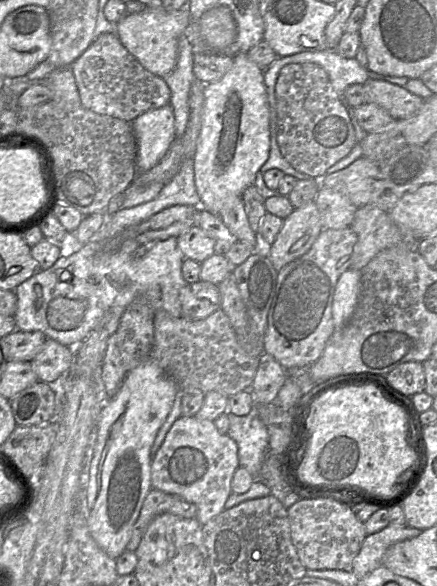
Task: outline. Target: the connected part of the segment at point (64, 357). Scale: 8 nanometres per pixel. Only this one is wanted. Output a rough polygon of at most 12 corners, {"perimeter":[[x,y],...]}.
{"perimeter":[[46,339],[30,361],[39,381],[52,383],[73,362],[73,349]]}

